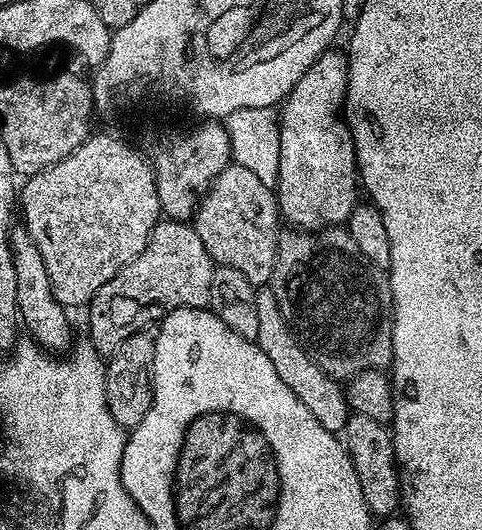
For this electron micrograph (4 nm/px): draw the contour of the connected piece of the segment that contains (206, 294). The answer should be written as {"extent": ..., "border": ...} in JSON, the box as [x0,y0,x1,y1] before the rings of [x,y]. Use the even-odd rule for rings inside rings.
{"extent":[89,219,214,355],"border":[[[173,219],[159,220],[144,251],[136,255],[121,271],[112,275],[91,299],[89,340],[103,355],[114,352],[124,339],[161,322],[173,309],[205,309],[212,295],[214,260],[204,251],[200,235],[193,224]]]}

